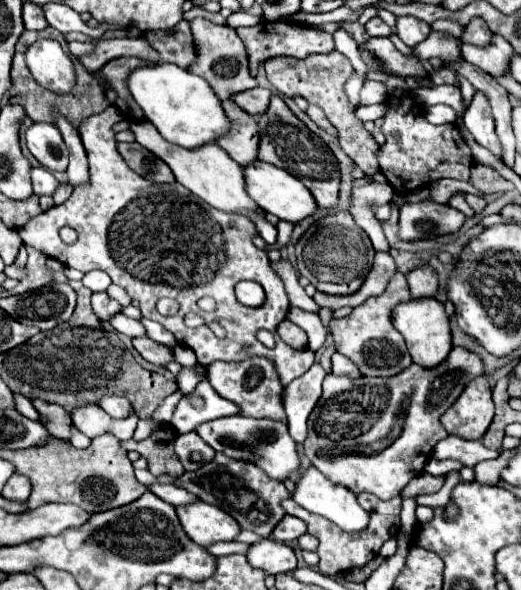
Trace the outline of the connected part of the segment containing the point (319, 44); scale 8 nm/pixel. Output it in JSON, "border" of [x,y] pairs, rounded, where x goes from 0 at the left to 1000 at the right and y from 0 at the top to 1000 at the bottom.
{"border":[[[509,36],[509,39],[486,42],[486,46],[466,46],[466,49],[455,49],[455,59],[474,76],[478,107],[482,107],[482,127],[493,127],[497,107],[512,103],[516,97],[532,97],[532,93],[589,97],[597,90],[635,90],[643,83],[639,63],[631,56],[620,56],[620,53],[608,53],[608,49],[593,49],[593,46],[582,46],[582,42],[547,39],[547,36]]]}

